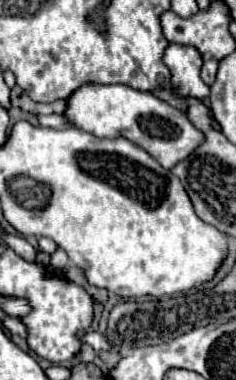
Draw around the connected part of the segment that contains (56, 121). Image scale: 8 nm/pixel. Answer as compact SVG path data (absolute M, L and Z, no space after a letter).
M37 116L39 118L39 124L41 126L49 126L49 128L57 128L57 130L61 130L61 128L67 128L67 126L71 126L71 122L67 120L67 118L63 118L63 116Z

